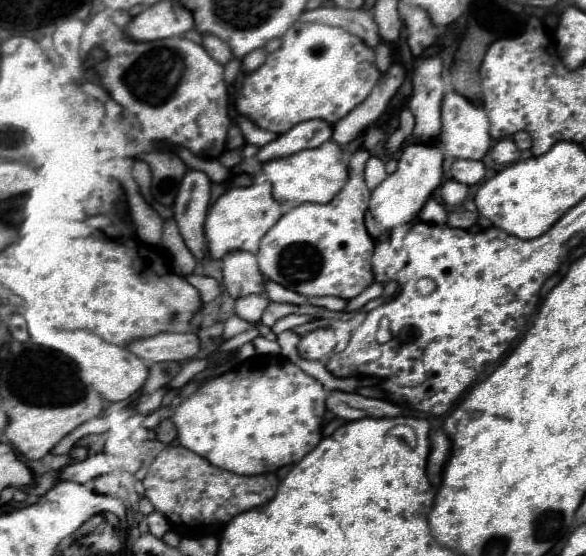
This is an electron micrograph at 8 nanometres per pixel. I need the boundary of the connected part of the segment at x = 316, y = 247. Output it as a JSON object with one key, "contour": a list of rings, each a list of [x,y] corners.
{"contour":[[[367,150],[347,154],[349,178],[331,202],[301,204],[283,214],[263,236],[257,262],[265,278],[305,296],[339,296],[345,300],[359,296],[375,280],[369,264],[373,240],[363,224],[371,194],[363,180],[363,168],[369,156]]]}

